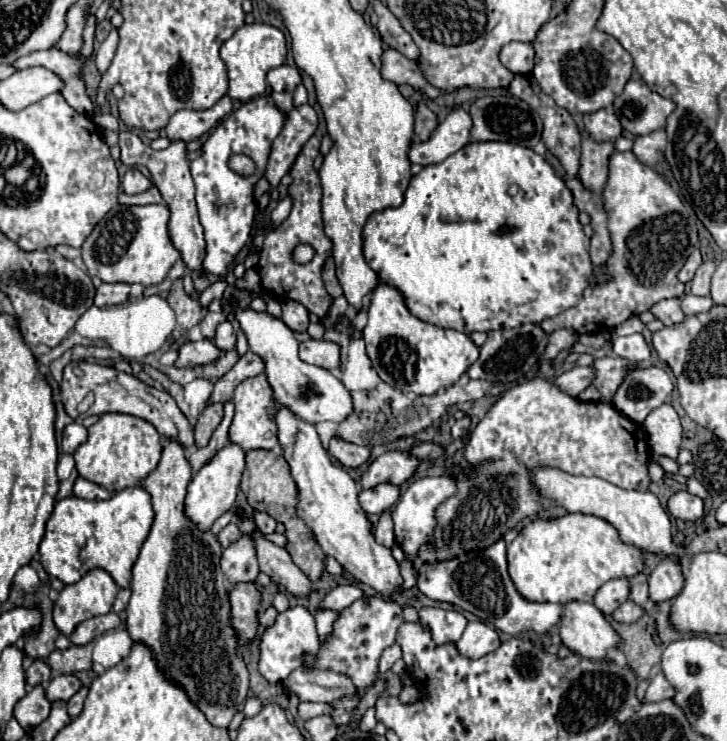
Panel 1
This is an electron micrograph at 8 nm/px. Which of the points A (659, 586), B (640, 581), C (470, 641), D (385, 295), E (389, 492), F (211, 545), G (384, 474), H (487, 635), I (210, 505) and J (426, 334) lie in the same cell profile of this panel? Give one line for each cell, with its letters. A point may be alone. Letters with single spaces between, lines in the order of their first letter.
A
B
C H
D J
E
F
G
I

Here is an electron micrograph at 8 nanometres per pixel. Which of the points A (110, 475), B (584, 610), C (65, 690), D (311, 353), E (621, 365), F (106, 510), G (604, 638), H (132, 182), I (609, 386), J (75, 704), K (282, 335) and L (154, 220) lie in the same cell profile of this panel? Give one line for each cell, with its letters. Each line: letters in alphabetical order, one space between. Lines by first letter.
A
B G
C
D
E I
F
H
J
K
L

